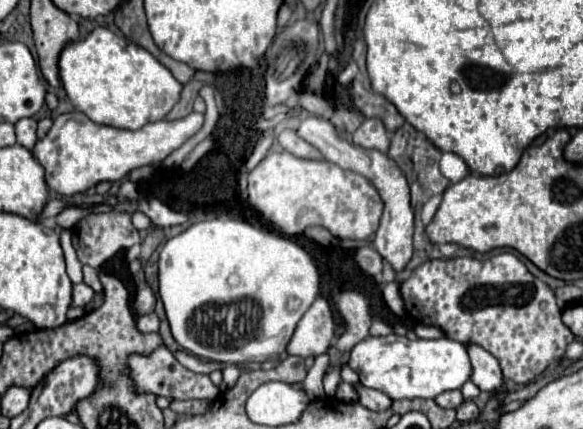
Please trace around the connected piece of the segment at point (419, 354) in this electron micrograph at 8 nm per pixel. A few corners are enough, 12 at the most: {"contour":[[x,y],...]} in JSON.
{"contour":[[367,337],[347,365],[391,399],[435,399],[471,375],[447,337]]}

